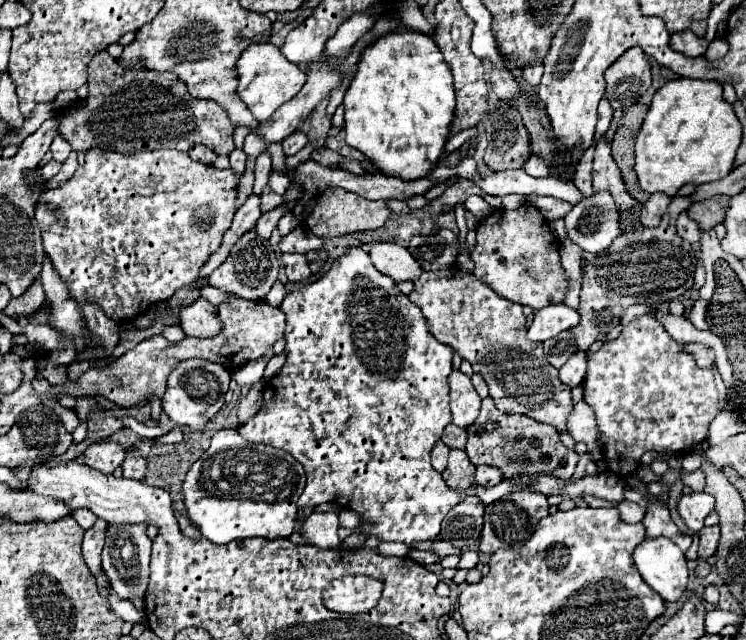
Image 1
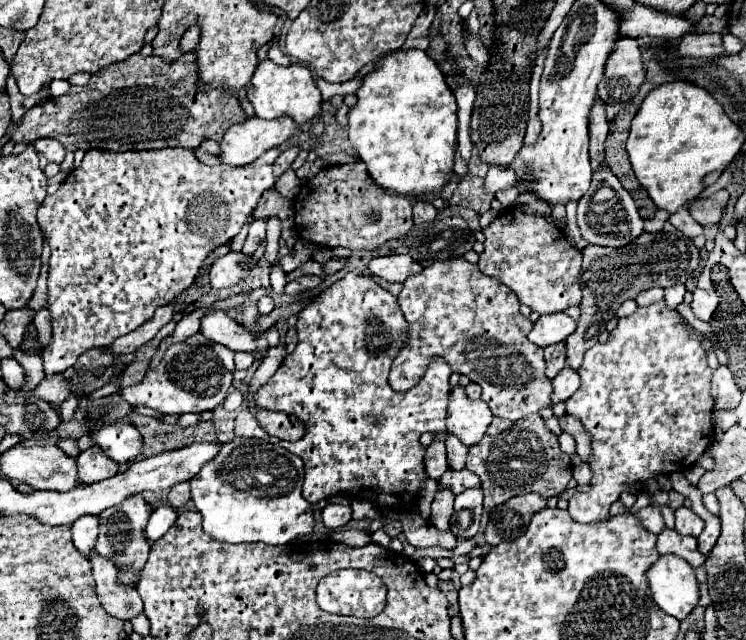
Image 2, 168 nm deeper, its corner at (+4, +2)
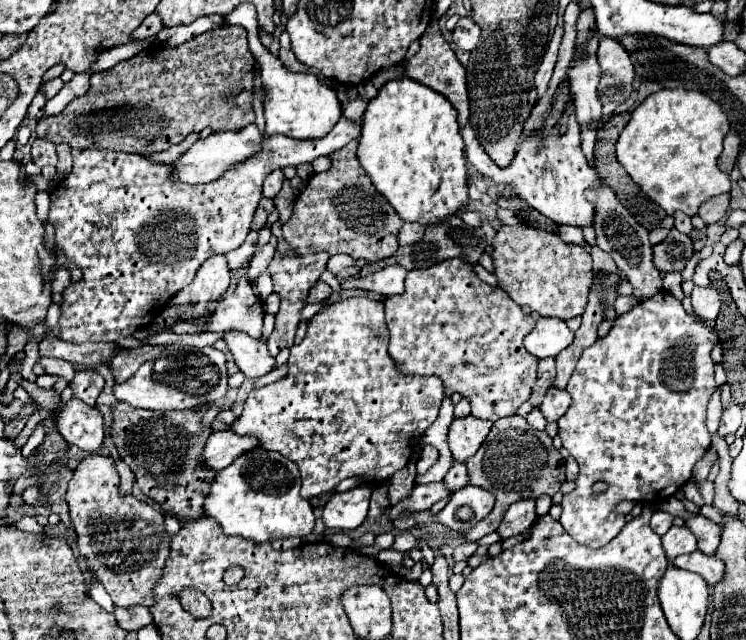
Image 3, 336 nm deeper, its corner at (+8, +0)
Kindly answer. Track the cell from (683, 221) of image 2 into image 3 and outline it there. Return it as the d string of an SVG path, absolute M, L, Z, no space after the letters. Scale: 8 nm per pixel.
M676 213L676 215L674 215L674 227L676 227L678 231L686 233L686 235L694 229L694 227L692 227L690 217L688 217L688 215L684 215L684 213Z

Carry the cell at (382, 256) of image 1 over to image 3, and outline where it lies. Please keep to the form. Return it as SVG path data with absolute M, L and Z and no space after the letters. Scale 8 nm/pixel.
M386 265L376 273L370 273L362 279L356 279L354 287L368 289L368 291L374 291L374 293L380 293L380 295L386 295L386 297L398 295L398 293L404 293L406 273L408 271L402 265Z

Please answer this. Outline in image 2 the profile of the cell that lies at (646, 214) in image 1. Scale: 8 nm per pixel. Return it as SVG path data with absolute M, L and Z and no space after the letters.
M664 209L656 211L656 215L654 215L652 219L644 221L644 231L648 231L648 233L656 233L656 231L660 231L660 229L664 227L664 223L666 223L668 215L670 215L670 213L668 213L668 211L664 211Z

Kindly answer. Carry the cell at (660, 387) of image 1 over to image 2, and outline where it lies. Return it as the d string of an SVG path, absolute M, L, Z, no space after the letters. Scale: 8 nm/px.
M666 301L638 307L632 315L622 317L606 343L596 343L586 351L578 375L582 385L566 401L566 413L584 425L592 441L592 455L588 459L592 469L592 489L590 493L576 493L568 501L568 513L572 519L578 519L578 523L610 519L608 509L626 491L626 487L644 487L644 483L656 479L656 475L690 469L690 465L694 465L696 459L712 445L712 369L708 367L708 355L702 347L702 335L690 331L688 321L676 309L670 309Z

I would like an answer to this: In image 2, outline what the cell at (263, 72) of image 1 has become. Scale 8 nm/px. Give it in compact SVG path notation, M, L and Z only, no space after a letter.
M266 59L262 61L250 83L246 85L248 89L248 99L256 109L256 115L262 119L278 119L278 117L290 117L294 123L300 127L314 117L322 115L322 95L320 89L314 83L312 71L306 65L290 65L290 67L280 67L274 61Z

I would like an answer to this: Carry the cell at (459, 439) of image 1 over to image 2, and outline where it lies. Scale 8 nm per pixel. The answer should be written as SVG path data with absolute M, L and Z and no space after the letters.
M448 435L448 439L446 439L446 451L448 451L448 465L450 465L450 469L462 471L464 465L466 465L468 447L464 447L462 443L456 443L454 435Z

